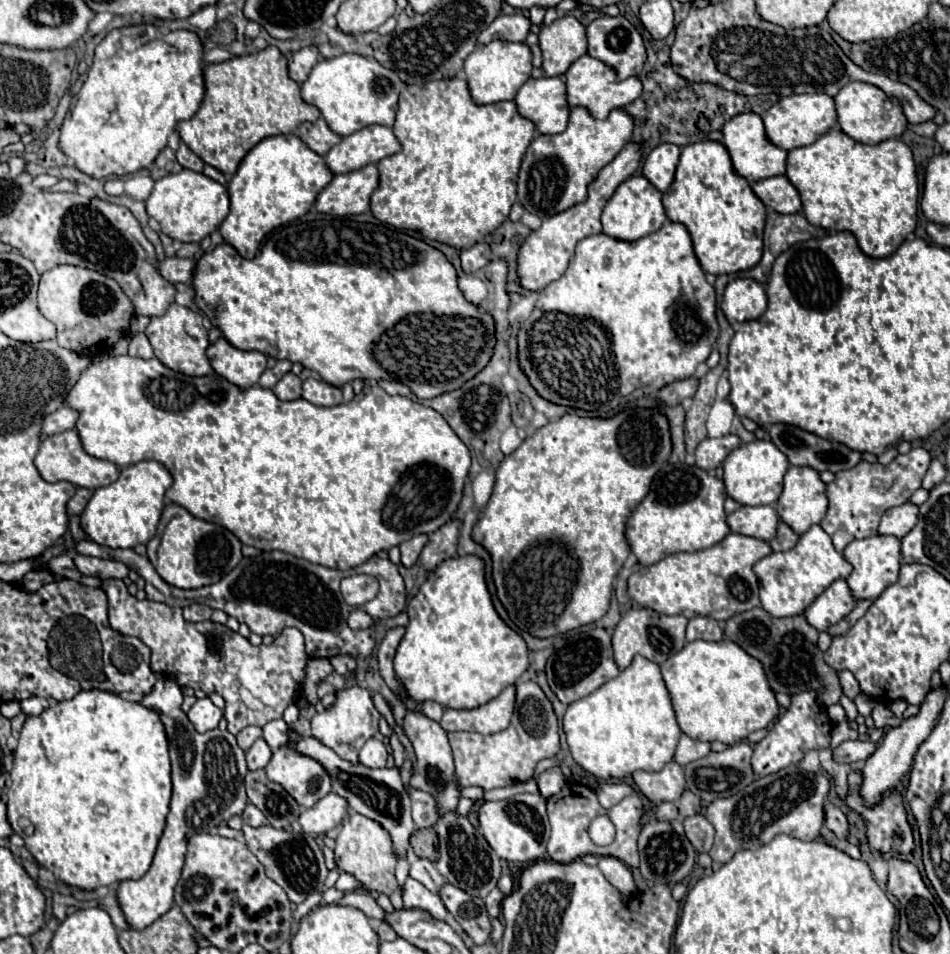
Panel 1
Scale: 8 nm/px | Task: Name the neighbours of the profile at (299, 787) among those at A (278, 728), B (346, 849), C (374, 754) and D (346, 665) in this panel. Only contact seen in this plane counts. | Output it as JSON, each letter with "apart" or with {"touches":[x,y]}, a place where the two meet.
{"A":{"touches":[280,747]},"B":"apart","C":"apart","D":"apart"}

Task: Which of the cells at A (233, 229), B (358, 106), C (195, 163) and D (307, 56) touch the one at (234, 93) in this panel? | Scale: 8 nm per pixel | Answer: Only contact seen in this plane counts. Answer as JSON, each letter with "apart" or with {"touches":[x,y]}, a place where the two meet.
{"A":{"touches":[256,144]},"B":{"touches":[308,103]},"C":{"touches":[193,151]},"D":{"touches":[288,74]}}

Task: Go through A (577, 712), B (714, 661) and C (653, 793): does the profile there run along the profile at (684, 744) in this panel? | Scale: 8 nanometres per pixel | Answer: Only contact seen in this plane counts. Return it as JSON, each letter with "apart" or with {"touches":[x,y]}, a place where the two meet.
{"A":{"touches":[676,746]},"B":{"touches":[695,739]},"C":{"touches":[678,763]}}

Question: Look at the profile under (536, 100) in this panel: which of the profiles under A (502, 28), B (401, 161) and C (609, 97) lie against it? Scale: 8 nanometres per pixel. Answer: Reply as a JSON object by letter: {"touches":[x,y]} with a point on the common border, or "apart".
{"A":"apart","B":{"touches":[525,117]},"C":{"touches":[565,93]}}

